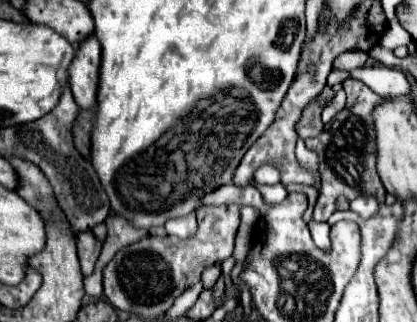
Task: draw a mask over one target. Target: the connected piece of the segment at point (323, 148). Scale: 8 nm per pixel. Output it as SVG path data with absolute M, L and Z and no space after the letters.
M348 79L344 81L344 91L348 95L348 103L342 115L332 121L332 133L320 133L314 139L306 139L306 147L316 151L320 157L320 173L322 173L322 195L314 207L314 221L322 223L336 211L336 199L346 195L348 199L356 199L358 195L366 193L382 203L386 199L386 189L376 171L376 147L374 147L374 119L372 111L376 105L386 101L384 97L376 95L370 87L362 81Z

